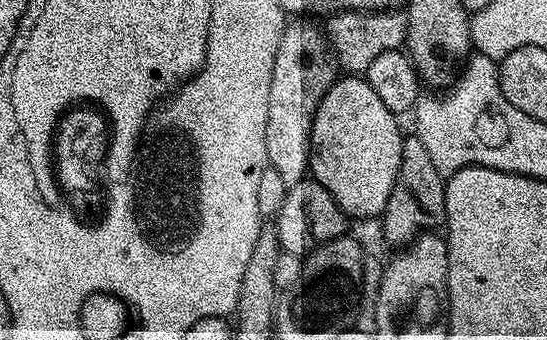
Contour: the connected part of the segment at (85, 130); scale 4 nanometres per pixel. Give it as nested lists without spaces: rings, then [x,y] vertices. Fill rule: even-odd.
[[[70,99],[68,111],[58,111],[56,114],[58,127],[52,129],[48,139],[56,151],[50,157],[46,157],[46,169],[52,185],[88,189],[94,183],[94,173],[102,153],[111,150],[111,141],[115,135],[115,130],[111,127],[112,122],[113,114],[101,100],[86,99],[86,103],[76,109],[74,99]],[[58,157],[60,157],[60,169],[58,169]]]

